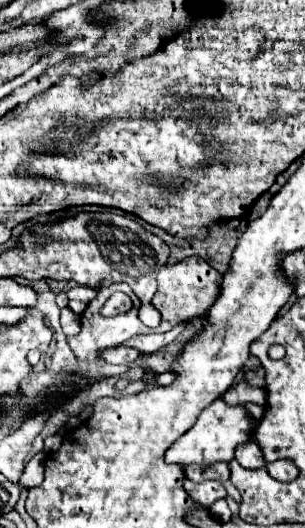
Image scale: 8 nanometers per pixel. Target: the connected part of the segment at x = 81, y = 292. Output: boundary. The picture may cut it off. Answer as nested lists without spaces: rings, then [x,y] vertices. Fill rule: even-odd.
[[[77,286],[71,289],[67,296],[69,300],[78,300],[88,304],[96,296],[96,291],[86,286]]]

